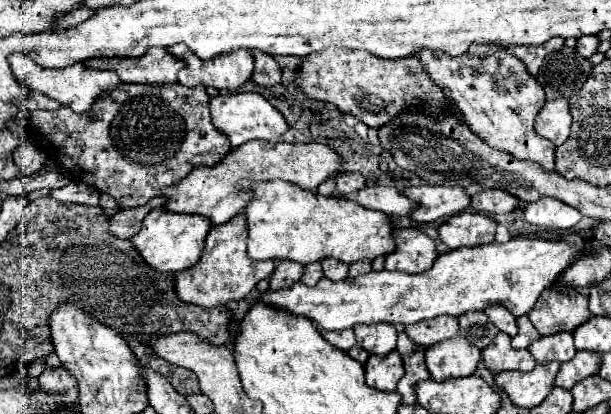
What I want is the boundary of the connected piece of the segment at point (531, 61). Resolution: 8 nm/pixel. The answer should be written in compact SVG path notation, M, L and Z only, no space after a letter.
M553 38L547 44L541 44L539 48L507 48L507 52L511 52L513 56L517 56L525 64L527 72L531 72L531 76L537 76L543 58L549 52L559 50L561 46L563 46L563 38Z

